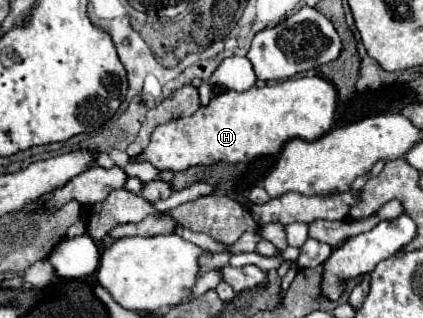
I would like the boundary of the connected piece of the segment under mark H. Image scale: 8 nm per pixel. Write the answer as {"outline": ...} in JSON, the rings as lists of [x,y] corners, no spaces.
{"outline":[[[293,77],[277,83],[269,83],[265,87],[251,87],[249,91],[223,91],[217,93],[209,105],[201,105],[197,113],[189,117],[171,119],[159,127],[155,127],[151,135],[151,143],[135,157],[133,163],[151,163],[157,171],[187,171],[195,165],[213,165],[213,163],[249,163],[261,155],[277,155],[283,145],[295,137],[313,141],[325,135],[333,125],[333,115],[337,109],[337,91],[335,87],[321,77]]]}

